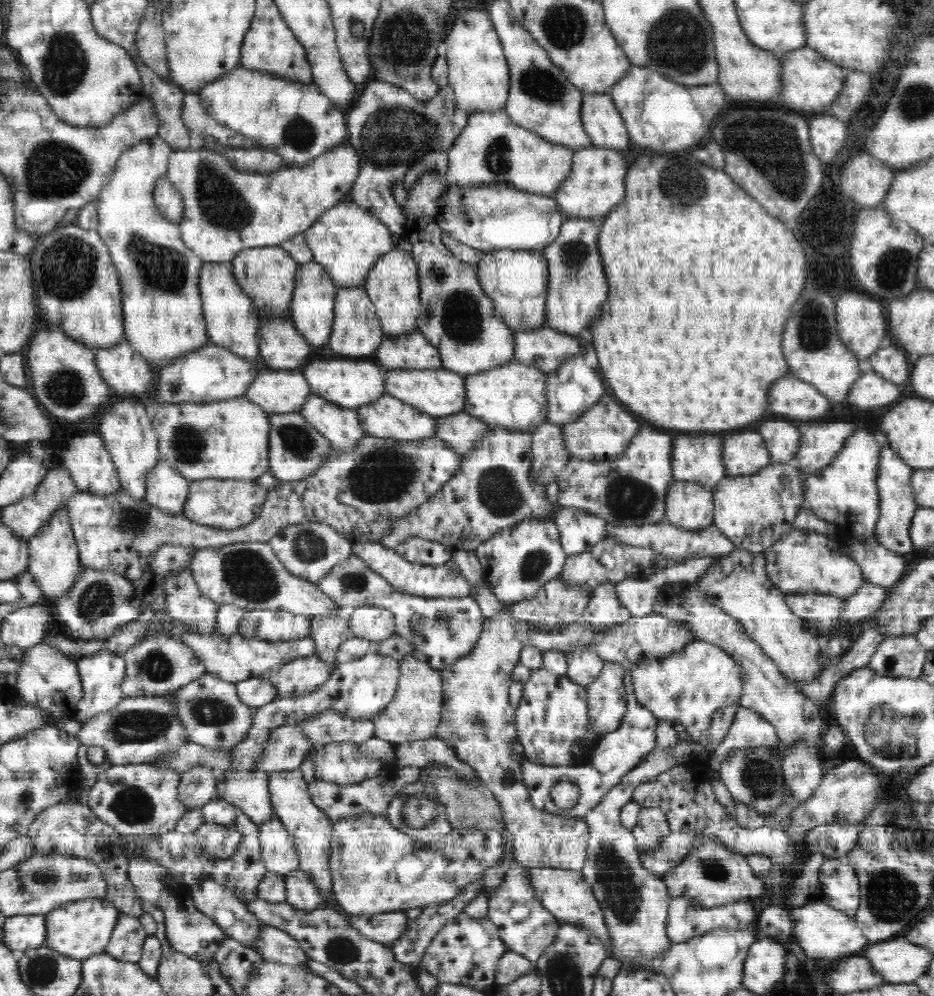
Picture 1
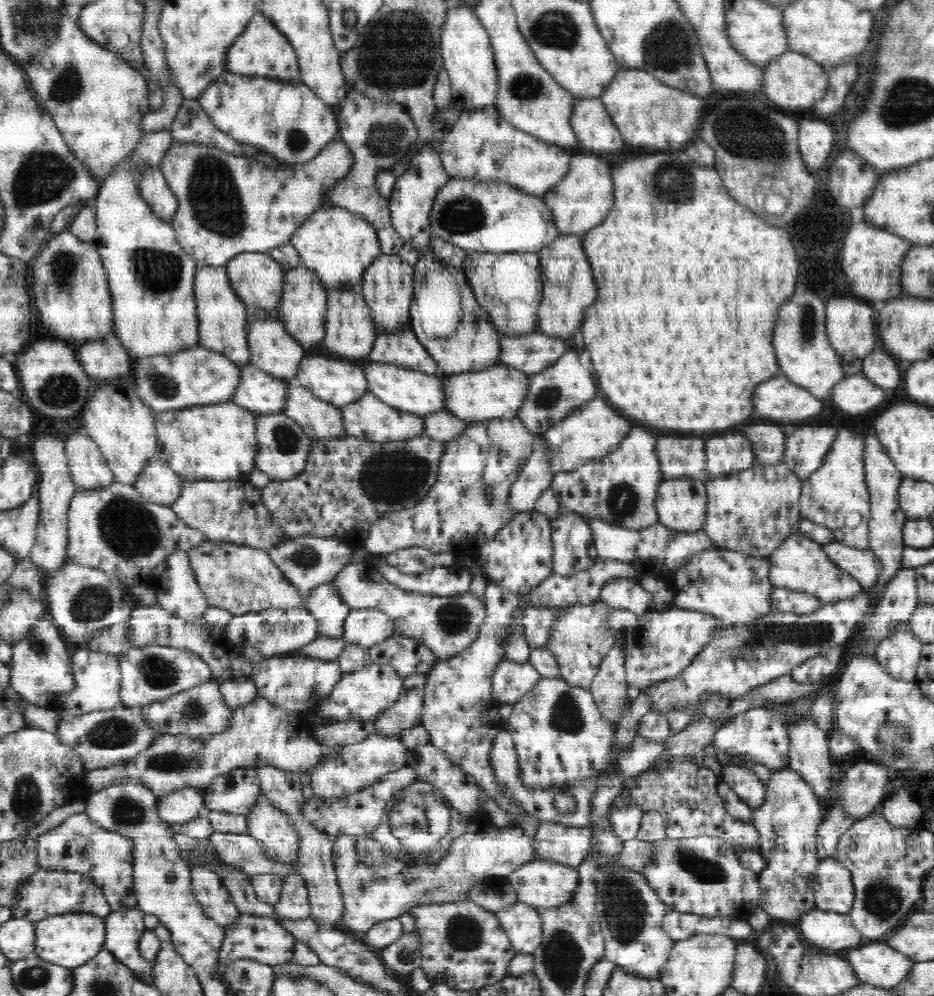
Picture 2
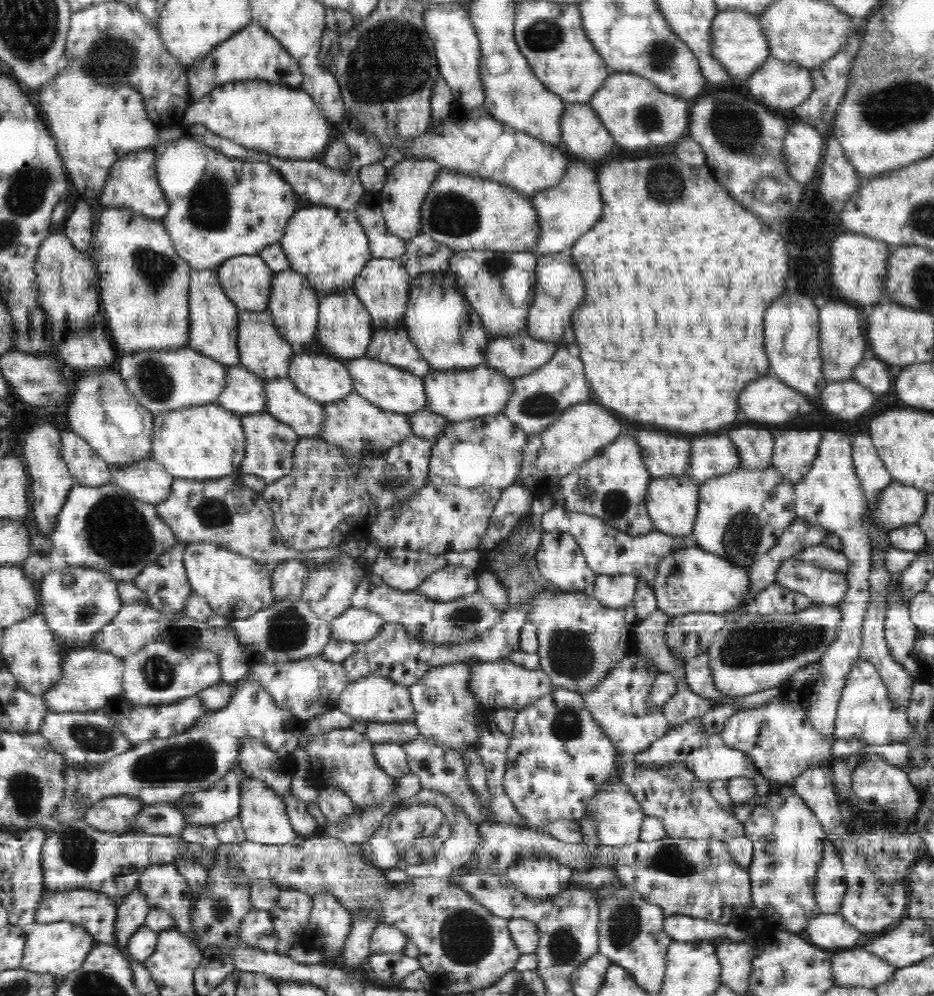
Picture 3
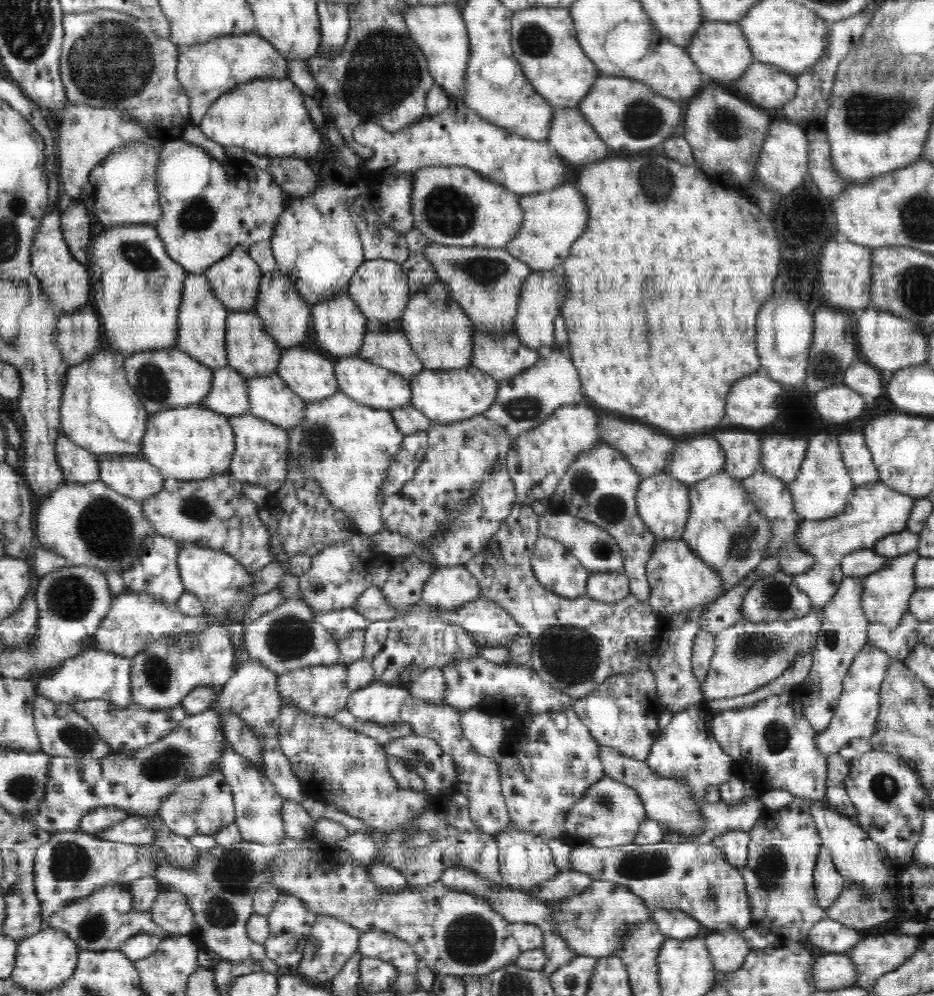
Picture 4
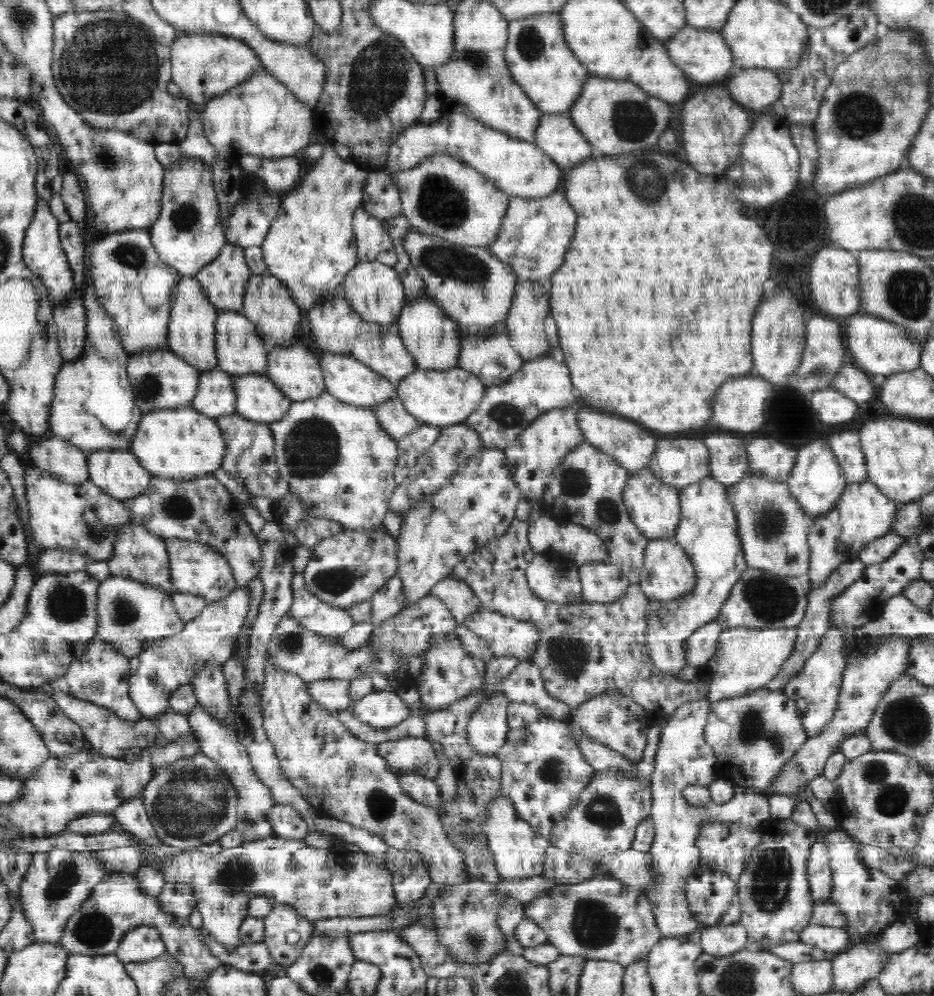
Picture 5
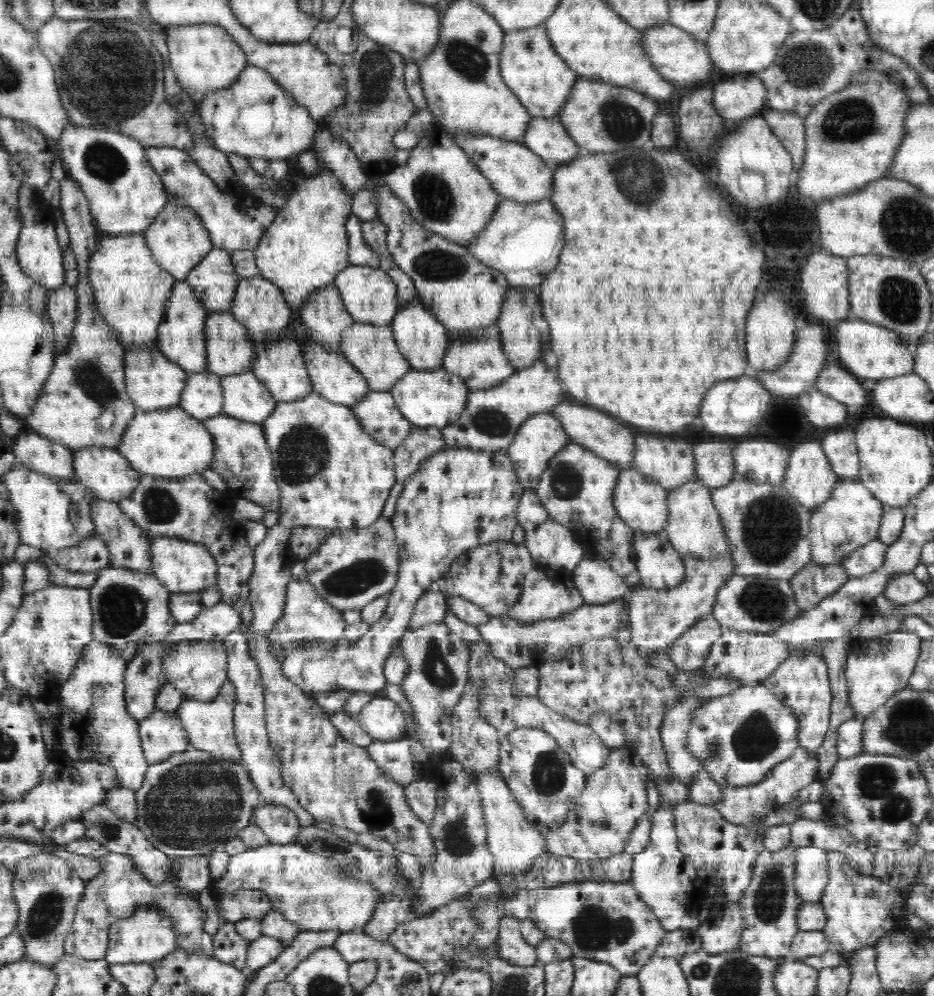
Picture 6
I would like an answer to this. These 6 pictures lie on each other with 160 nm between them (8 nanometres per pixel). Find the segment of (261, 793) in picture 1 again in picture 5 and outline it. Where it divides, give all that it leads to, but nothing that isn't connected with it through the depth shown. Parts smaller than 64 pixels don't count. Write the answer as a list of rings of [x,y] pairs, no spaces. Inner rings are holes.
[[[202,752],[155,770],[152,780],[146,783],[140,797],[156,836],[163,844],[174,848],[177,852],[190,851],[202,844],[219,841],[225,834],[237,829],[238,791],[232,785],[230,777],[224,774],[224,769],[218,768],[217,762]]]

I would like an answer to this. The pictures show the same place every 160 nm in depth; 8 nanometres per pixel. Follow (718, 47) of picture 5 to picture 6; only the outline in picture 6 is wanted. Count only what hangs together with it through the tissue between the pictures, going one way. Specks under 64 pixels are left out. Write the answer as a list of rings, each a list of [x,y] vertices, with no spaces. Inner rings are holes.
[[[669,22],[641,31],[641,47],[648,55],[652,67],[658,71],[658,75],[670,81],[676,88],[691,85],[698,80],[706,80],[710,74],[713,76],[714,63],[708,57],[705,41],[696,40],[691,34]]]

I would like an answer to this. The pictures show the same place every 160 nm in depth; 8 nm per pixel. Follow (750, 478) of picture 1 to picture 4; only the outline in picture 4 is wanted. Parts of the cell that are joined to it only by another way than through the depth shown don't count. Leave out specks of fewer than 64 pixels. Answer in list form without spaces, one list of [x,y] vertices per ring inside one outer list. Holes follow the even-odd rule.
[[[725,472],[699,480],[689,485],[690,512],[684,529],[684,534],[680,538],[688,547],[699,556],[708,567],[720,573],[722,585],[726,592],[732,590],[734,586],[740,585],[745,577],[752,573],[764,560],[764,554],[768,550],[768,540],[770,540],[770,530],[767,520],[756,510],[753,502],[748,498],[741,479],[730,478]]]

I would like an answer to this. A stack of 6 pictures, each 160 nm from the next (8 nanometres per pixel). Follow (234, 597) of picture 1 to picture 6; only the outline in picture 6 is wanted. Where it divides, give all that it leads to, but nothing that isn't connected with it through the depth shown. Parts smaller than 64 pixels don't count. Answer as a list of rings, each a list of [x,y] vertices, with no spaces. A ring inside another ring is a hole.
[[[155,537],[150,544],[150,557],[154,565],[152,575],[167,587],[171,594],[200,592],[212,587],[218,589],[218,565],[208,550],[200,544],[173,537]]]

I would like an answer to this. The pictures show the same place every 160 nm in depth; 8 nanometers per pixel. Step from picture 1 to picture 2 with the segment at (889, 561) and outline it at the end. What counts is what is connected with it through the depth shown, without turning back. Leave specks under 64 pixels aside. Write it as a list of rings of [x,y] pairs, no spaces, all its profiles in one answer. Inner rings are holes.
[[[835,541],[823,546],[828,559],[856,579],[864,590],[876,584],[880,576],[880,563],[870,548],[862,551]]]

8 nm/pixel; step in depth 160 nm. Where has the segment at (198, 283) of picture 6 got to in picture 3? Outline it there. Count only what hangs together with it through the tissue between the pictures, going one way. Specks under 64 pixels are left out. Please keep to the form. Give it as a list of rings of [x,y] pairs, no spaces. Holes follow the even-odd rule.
[[[238,255],[214,268],[224,294],[239,310],[263,311],[270,296],[273,270],[256,255]]]

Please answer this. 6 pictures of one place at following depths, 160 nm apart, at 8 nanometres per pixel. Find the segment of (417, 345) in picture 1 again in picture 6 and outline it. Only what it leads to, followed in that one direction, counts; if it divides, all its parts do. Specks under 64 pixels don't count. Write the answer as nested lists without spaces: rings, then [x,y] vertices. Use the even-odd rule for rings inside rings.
[[[352,324],[342,335],[340,352],[358,372],[361,372],[371,391],[390,391],[398,380],[411,372],[410,363],[400,354],[398,347],[396,348],[393,333],[390,326]]]

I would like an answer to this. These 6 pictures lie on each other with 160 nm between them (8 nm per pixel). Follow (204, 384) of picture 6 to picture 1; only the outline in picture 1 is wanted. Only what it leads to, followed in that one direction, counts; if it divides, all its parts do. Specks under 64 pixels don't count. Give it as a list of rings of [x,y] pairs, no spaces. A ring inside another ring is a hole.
[[[262,367],[243,396],[269,414],[286,414],[300,412],[311,394],[310,385],[300,370],[274,371]]]

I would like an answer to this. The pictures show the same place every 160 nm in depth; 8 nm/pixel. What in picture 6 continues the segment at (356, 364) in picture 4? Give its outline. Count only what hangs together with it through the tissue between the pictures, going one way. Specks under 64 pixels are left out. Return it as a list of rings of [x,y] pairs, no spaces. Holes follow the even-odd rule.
[[[308,344],[308,346],[304,346],[302,352],[312,390],[322,395],[326,400],[334,404],[352,407],[371,391],[365,378],[361,376],[361,372],[358,372],[348,362],[348,359],[344,355],[342,356],[342,353],[328,352],[320,344]]]

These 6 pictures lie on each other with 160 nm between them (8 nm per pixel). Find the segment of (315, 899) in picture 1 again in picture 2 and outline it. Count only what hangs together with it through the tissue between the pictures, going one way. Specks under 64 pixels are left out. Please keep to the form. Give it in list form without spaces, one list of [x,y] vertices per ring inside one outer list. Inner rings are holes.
[[[301,874],[283,877],[281,895],[273,907],[277,918],[283,920],[299,920],[311,916],[309,892]]]

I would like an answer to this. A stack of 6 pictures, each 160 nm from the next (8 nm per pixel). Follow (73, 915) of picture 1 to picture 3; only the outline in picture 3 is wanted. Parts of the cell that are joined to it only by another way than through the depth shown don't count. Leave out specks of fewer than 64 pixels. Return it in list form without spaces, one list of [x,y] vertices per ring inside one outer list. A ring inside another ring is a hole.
[[[71,922],[34,923],[30,924],[26,930],[24,952],[19,967],[38,974],[49,972],[58,979],[80,968],[90,949],[96,946],[93,938],[84,928]]]

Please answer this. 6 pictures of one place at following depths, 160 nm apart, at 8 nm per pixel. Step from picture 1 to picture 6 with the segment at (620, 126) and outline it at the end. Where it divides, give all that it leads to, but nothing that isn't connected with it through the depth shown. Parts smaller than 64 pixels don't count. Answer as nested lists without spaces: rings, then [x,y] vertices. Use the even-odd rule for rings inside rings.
[[[532,117],[523,136],[523,145],[542,160],[562,165],[576,158],[582,151],[566,132],[562,121],[554,118]]]

